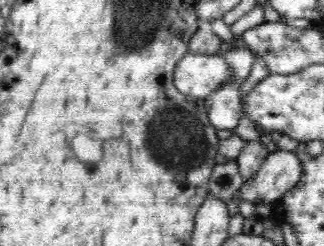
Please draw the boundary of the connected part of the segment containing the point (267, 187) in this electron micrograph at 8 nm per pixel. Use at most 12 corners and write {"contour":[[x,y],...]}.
{"contour":[[278,149],[235,196],[272,203],[297,186],[301,160]]}

